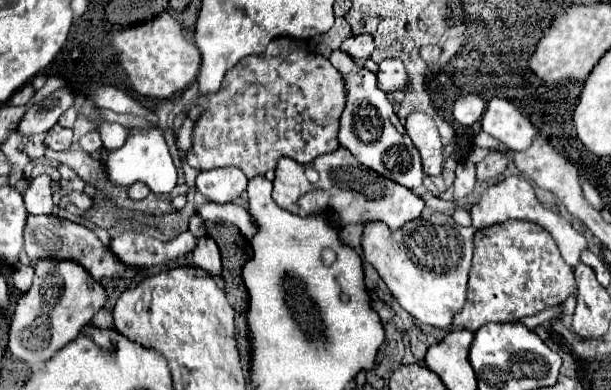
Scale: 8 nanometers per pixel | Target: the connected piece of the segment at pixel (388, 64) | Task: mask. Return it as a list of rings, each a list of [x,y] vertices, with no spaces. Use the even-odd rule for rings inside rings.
[[[385,59],[379,65],[377,71],[377,85],[383,93],[393,93],[405,89],[409,83],[409,77],[405,73],[405,67],[399,59]]]

